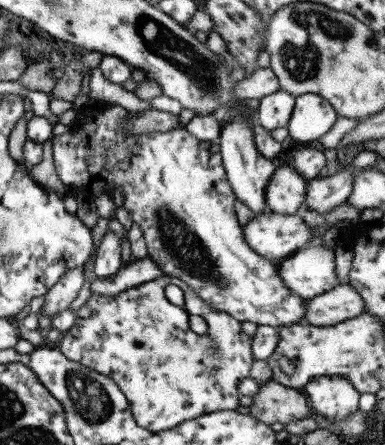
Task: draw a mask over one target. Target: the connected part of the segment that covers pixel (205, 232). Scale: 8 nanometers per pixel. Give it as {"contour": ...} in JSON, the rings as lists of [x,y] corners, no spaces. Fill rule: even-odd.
{"contour":[[[105,104],[103,108],[78,110],[80,119],[72,124],[73,128],[53,137],[55,171],[68,190],[75,196],[91,197],[91,201],[103,193],[121,194],[121,208],[143,231],[148,257],[159,265],[165,276],[185,281],[213,309],[228,313],[237,321],[271,327],[303,321],[307,300],[285,287],[277,262],[255,253],[245,242],[242,226],[235,214],[235,193],[226,176],[218,140],[201,141],[185,128],[123,134],[123,119],[129,119],[132,113],[117,104]]]}

